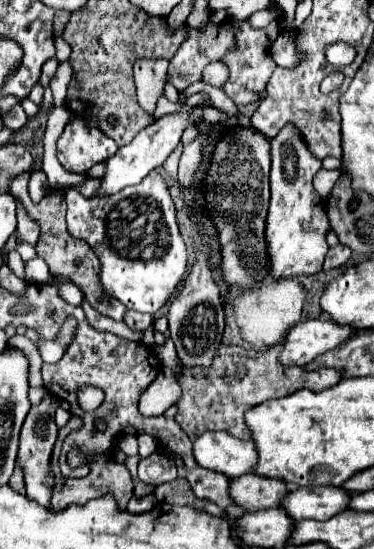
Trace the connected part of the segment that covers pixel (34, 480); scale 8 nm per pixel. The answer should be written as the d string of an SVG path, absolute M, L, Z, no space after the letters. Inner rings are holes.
M45 393L43 401L37 407L31 407L27 419L21 427L19 439L19 463L25 469L25 489L27 497L39 501L45 509L51 509L51 493L53 493L53 473L51 473L51 453L57 441L57 425L55 425L55 409L61 405L61 399L53 397L53 393Z

